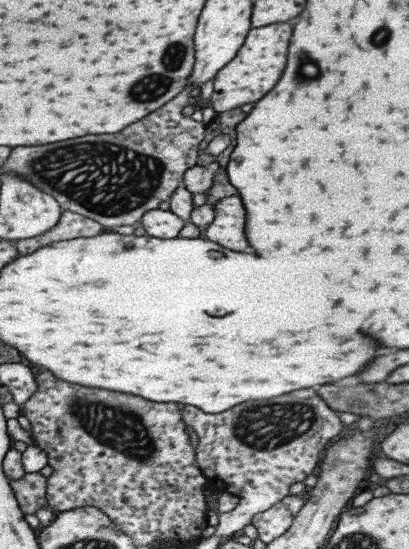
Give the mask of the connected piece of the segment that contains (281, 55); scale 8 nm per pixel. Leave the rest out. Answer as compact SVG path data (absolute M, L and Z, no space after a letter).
M287 23L250 28L244 37L245 43L212 79L213 91L208 100L211 109L215 113L223 113L261 99L261 95L265 95L275 85L285 67L285 51L289 35L291 27Z

